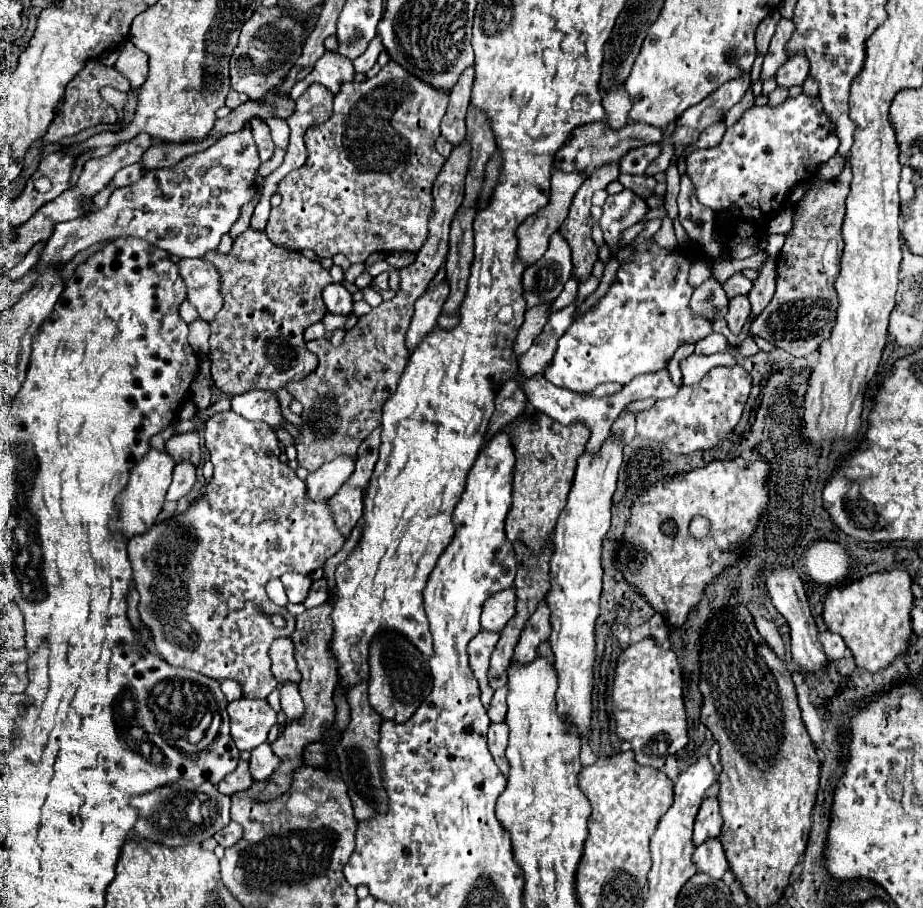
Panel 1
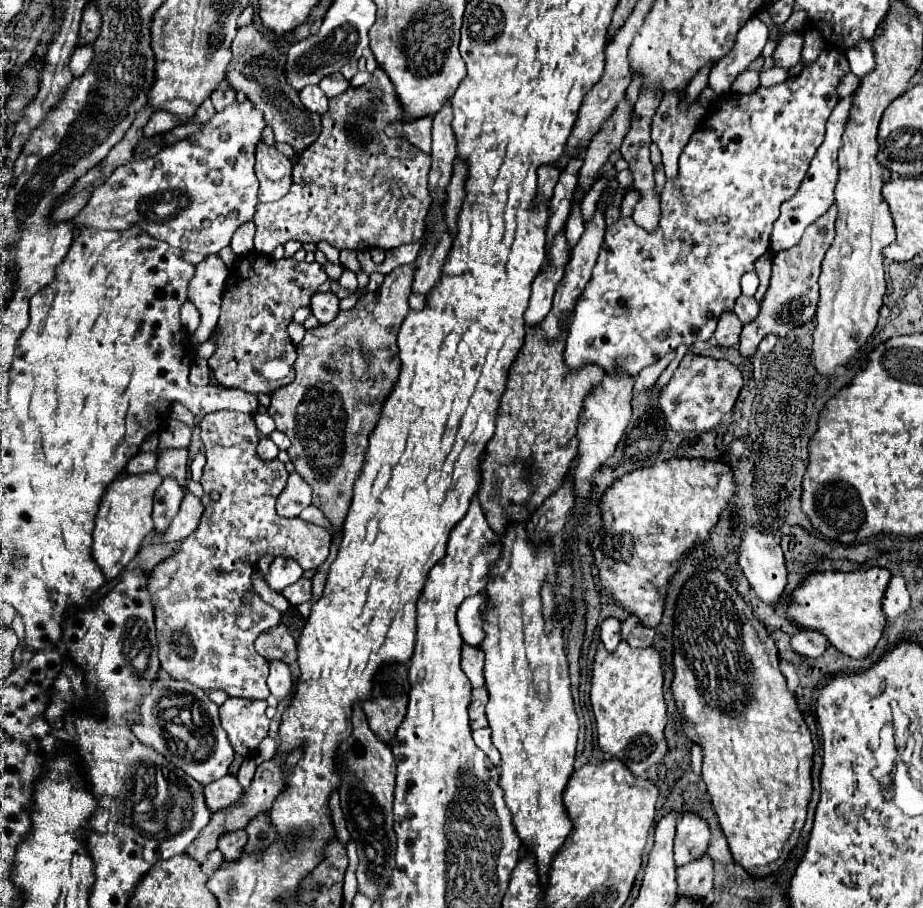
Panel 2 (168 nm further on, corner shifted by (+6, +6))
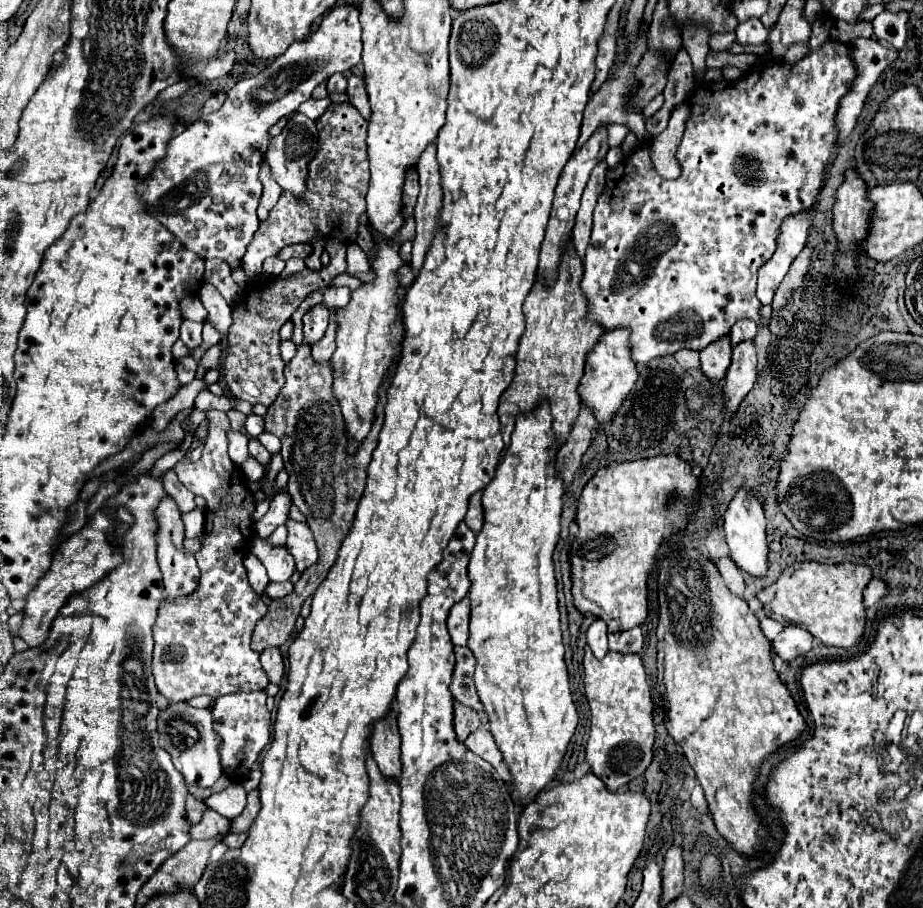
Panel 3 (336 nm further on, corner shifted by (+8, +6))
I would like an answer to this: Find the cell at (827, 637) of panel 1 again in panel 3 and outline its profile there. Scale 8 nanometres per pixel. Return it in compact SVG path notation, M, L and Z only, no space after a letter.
M785 627L773 639L773 649L783 661L793 661L813 649L813 637L801 627Z

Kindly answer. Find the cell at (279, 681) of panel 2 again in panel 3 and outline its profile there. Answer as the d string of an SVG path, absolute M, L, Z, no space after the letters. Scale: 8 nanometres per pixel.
M269 647L267 651L263 651L261 653L261 665L263 665L265 673L267 673L267 679L271 683L279 685L281 679L283 679L283 673L285 673L285 665L283 665L283 657L281 657L279 649Z

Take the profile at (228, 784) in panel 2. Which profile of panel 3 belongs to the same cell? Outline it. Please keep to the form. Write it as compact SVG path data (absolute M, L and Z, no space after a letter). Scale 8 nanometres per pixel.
M207 807L197 825L191 827L191 839L209 839L217 835L225 835L229 831L229 819L219 815L215 809Z

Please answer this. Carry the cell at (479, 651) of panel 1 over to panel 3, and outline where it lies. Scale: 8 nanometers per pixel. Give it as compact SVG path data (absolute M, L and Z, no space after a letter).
M455 647L455 673L453 673L453 683L451 683L451 693L455 701L469 705L483 713L483 705L479 703L479 695L475 691L473 683L473 669L475 669L475 657L471 655L469 647Z

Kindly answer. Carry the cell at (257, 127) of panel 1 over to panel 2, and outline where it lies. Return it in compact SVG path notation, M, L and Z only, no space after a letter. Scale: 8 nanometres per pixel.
M265 143L257 145L255 173L259 179L260 203L279 201L283 195L287 195L291 187L291 169L293 163L285 155L277 153L275 147L267 147Z

